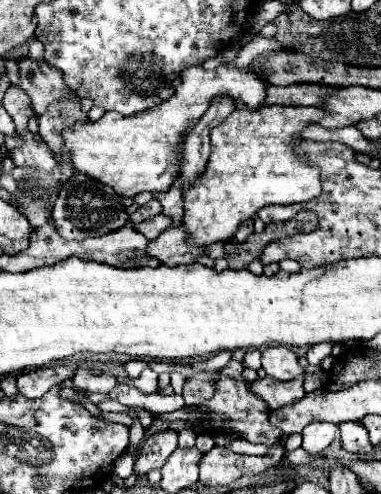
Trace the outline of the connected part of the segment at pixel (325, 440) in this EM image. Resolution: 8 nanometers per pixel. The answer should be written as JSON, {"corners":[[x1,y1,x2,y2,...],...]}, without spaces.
{"corners":[[311,423,303,429,303,449,311,455,321,453,323,449,327,449,333,441,337,433,337,425,331,423]]}

